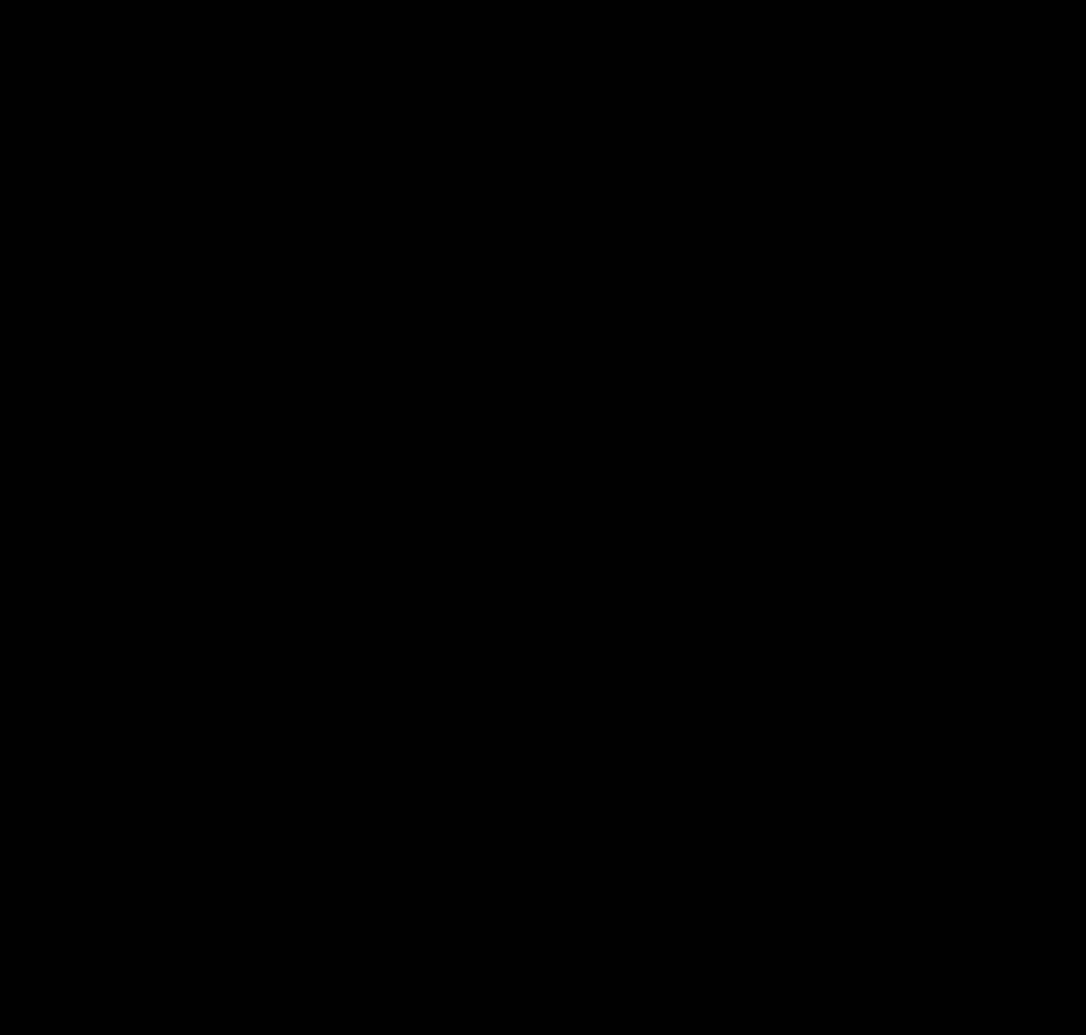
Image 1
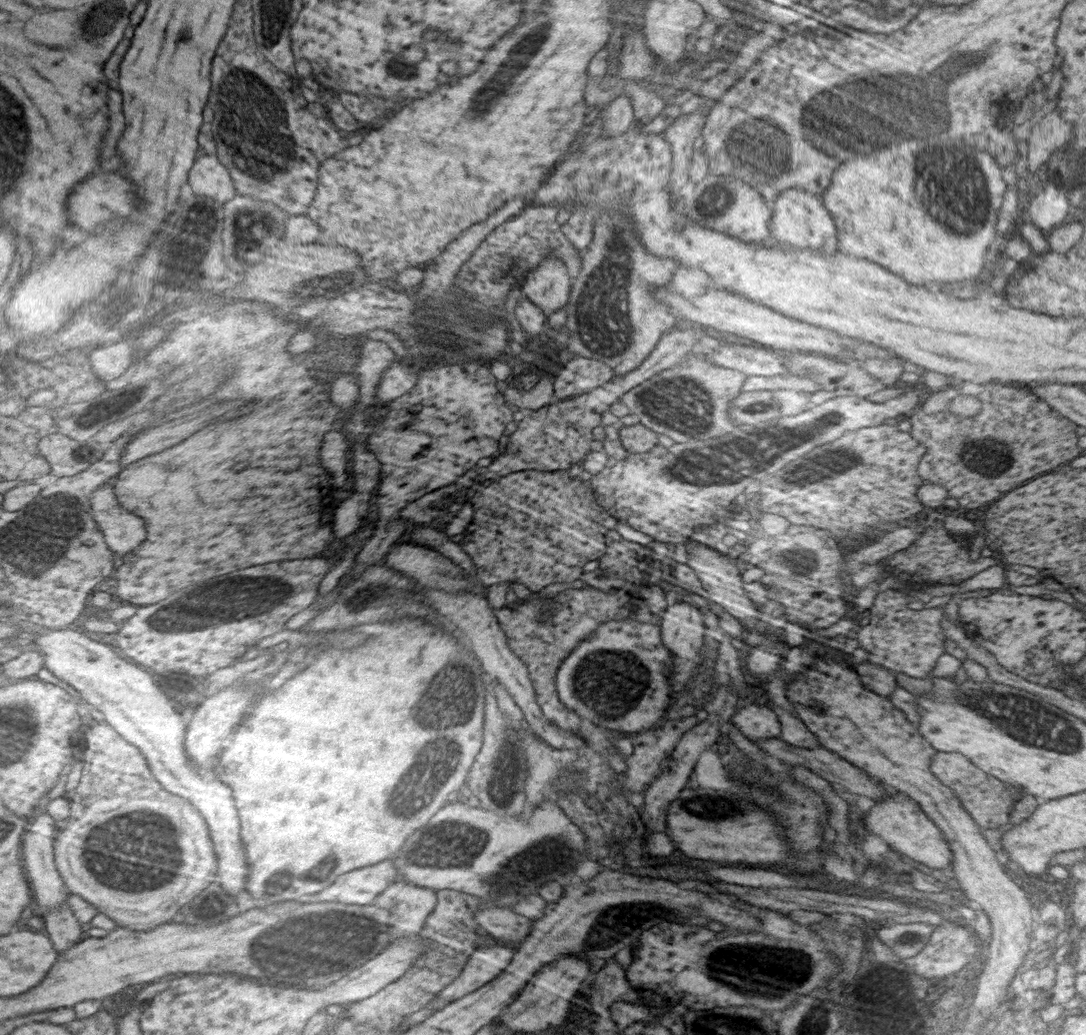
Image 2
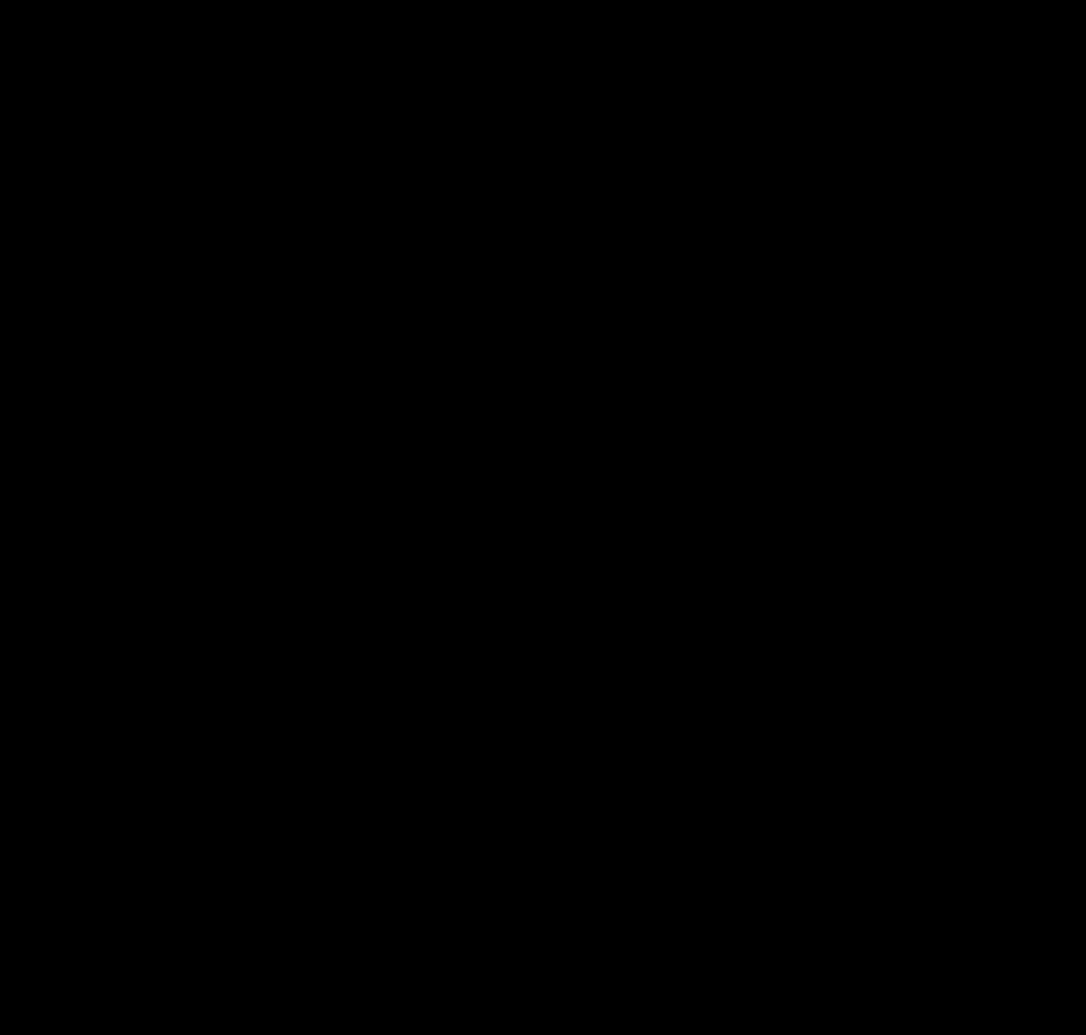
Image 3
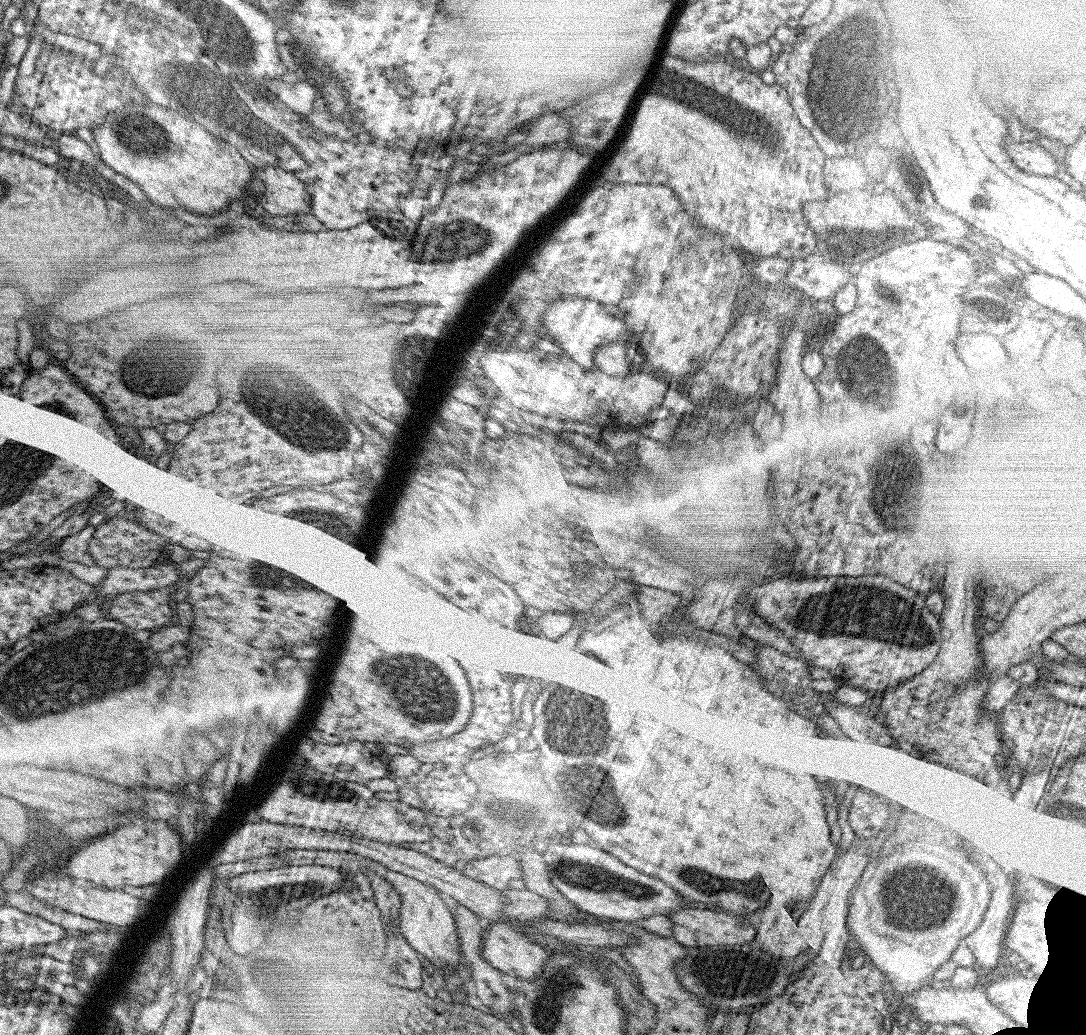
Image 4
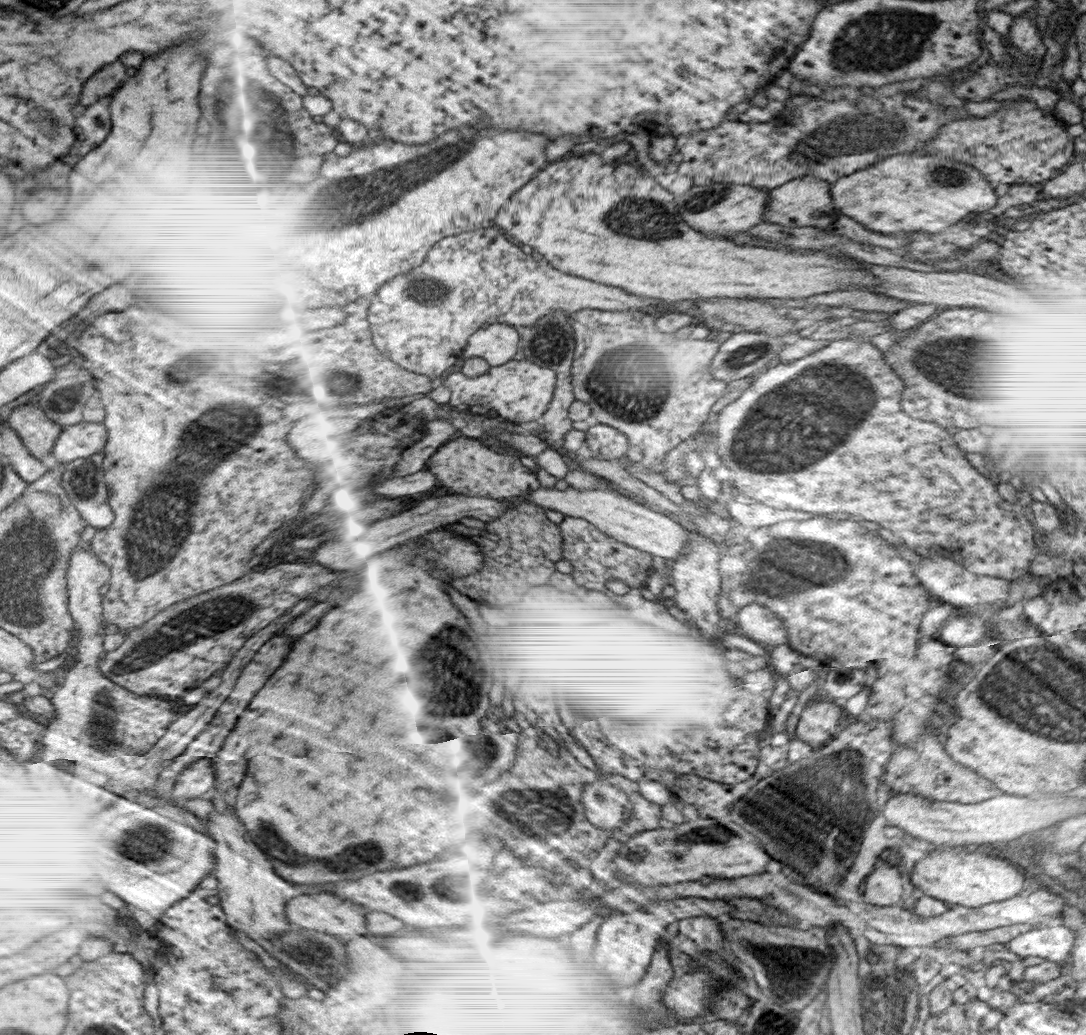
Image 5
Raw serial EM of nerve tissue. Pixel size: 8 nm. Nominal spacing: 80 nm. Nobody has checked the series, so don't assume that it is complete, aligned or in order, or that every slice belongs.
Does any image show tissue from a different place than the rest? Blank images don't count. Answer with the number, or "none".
none

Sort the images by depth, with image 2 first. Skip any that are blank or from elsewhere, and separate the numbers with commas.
2, 4, 5

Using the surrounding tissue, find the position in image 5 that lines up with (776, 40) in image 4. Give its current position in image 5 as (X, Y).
(334, 109)

